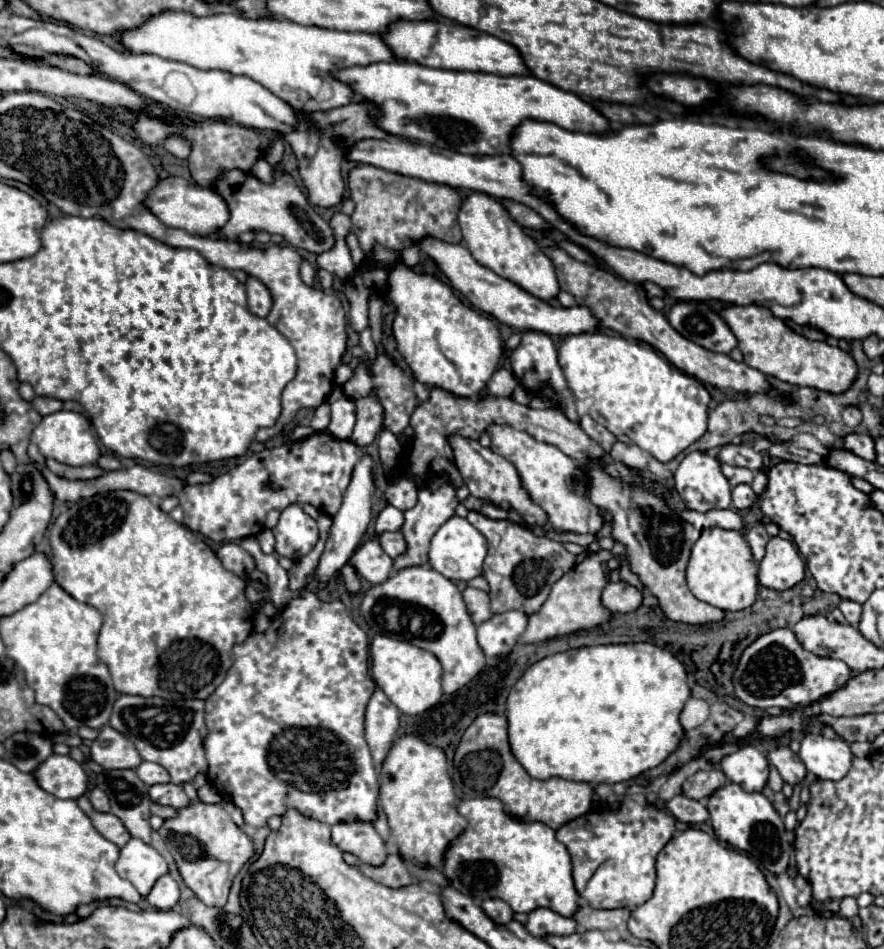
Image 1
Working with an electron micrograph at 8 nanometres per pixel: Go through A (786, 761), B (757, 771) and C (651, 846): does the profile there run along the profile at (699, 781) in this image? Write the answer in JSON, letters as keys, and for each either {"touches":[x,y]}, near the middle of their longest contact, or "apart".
{"A":"apart","B":{"touches":[724,773]},"C":"apart"}

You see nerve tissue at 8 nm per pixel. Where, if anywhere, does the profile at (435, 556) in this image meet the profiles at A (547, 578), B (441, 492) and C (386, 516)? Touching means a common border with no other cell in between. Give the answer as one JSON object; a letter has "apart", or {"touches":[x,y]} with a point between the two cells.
{"A":{"touches":[484,539]},"B":{"touches":[434,534]},"C":"apart"}

